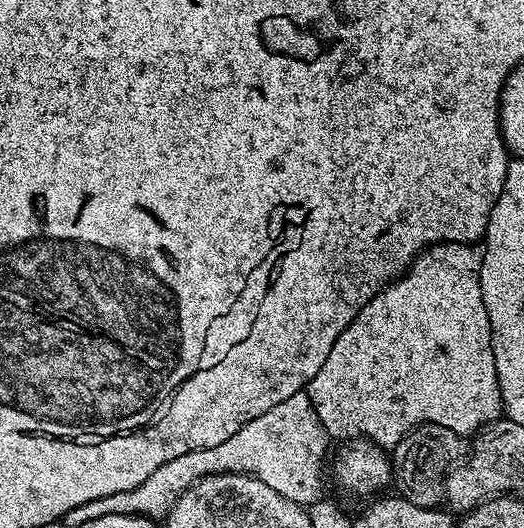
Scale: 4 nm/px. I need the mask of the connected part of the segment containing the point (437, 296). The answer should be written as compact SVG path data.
M454 241L430 245L422 249L404 274L396 281L389 282L385 288L380 289L361 308L359 315L355 315L355 319L349 324L347 331L343 331L343 335L339 335L339 339L335 339L335 347L331 347L331 355L327 355L327 359L323 359L323 367L319 367L319 371L309 380L307 386L313 410L319 415L330 438L337 440L338 437L338 442L341 443L352 443L358 439L364 439L389 451L409 432L423 424L439 424L447 427L447 431L455 431L460 437L468 438L502 416L501 392L493 354L491 323L487 319L487 307L483 303L483 291L481 290L481 255L482 250L476 244L460 245Z

